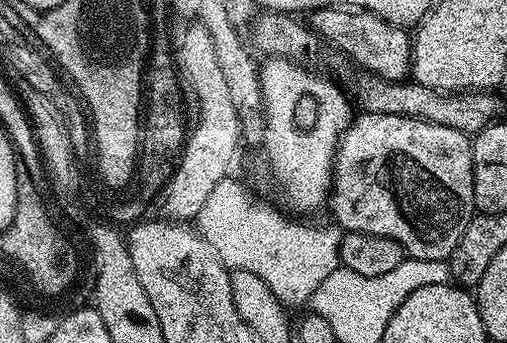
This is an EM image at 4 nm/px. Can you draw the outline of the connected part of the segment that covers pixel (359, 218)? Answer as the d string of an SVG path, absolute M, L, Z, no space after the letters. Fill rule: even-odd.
M359 112L347 125L338 139L338 151L334 158L334 168L330 179L330 195L328 209L334 212L333 220L343 230L371 233L374 236L386 236L395 240L406 255L416 260L447 260L450 252L456 247L460 235L464 235L464 227L476 215L474 207L474 164L472 163L472 141L465 133L454 130L450 126L440 126L434 122L420 118L401 117L400 115L374 114Z

